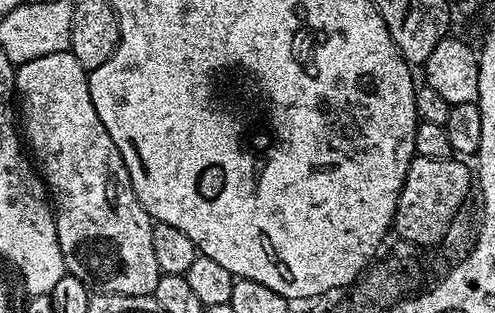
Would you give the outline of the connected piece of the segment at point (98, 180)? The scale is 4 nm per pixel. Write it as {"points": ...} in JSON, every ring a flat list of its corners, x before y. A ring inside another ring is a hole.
{"points":[[71,50,34,58,16,68,16,96,23,139,38,165,56,214,65,273,104,294,151,296,162,275,154,259,154,221,138,202,126,162,122,162,114,138,110,138,102,118,98,118,98,110,94,110,86,69],[74,240,88,242,78,244,78,250],[82,250,88,250,84,264],[90,250,108,252,114,262,98,260,94,264,90,260,96,258,90,258]]}

